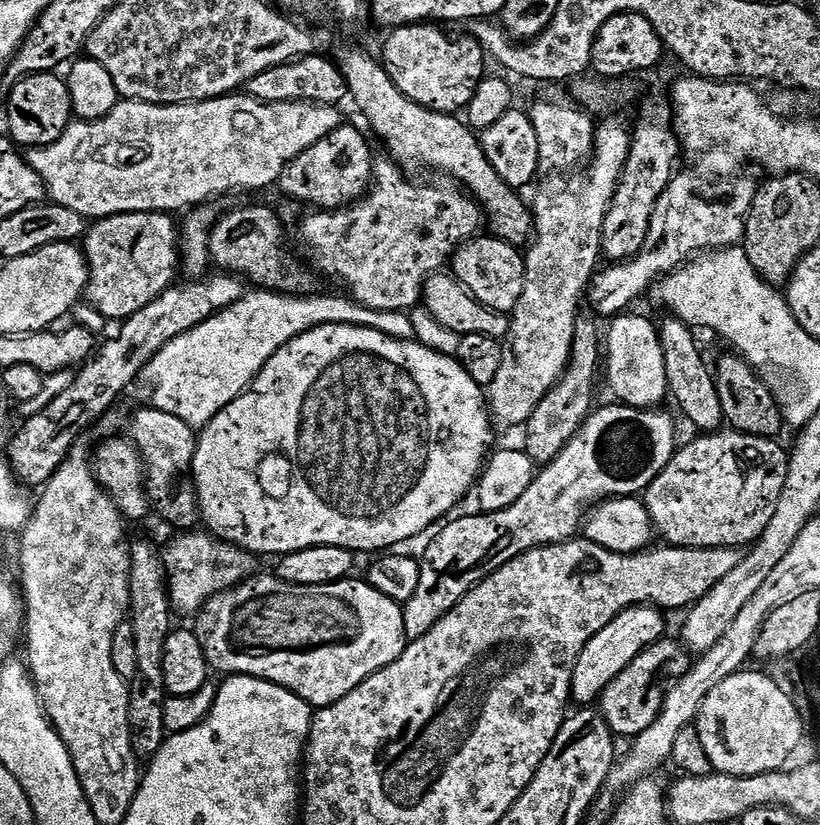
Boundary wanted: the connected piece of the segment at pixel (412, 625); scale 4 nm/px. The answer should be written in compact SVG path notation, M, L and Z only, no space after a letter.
M612 402L609 408L597 407L585 420L578 434L564 447L562 454L551 464L545 464L532 479L532 485L506 510L464 516L461 520L449 519L444 529L433 538L420 560L420 581L418 590L403 605L404 631L412 640L422 638L441 620L474 586L478 586L487 576L494 574L506 562L518 558L532 548L542 548L545 544L562 544L573 539L581 531L590 509L601 500L611 500L622 496L639 497L666 470L670 458L678 451L676 444L676 424L664 410L656 408L632 408L628 404Z

